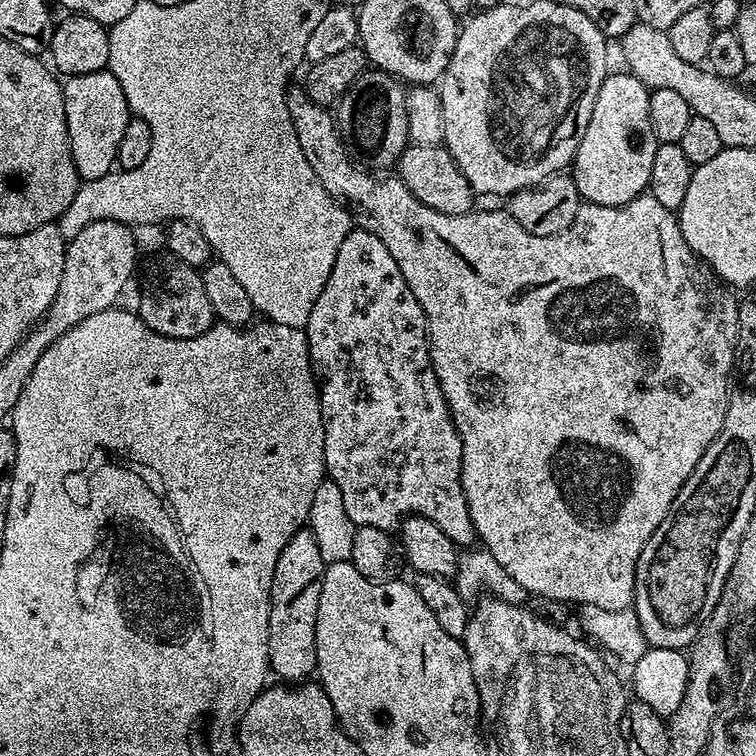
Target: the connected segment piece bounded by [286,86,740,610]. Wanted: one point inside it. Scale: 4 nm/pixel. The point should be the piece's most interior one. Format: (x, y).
(586, 372)

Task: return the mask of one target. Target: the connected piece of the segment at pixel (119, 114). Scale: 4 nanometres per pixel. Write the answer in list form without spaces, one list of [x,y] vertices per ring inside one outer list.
[[[110,71],[78,74],[63,81],[68,141],[81,181],[97,180],[117,167],[116,155],[130,119],[126,94]]]

